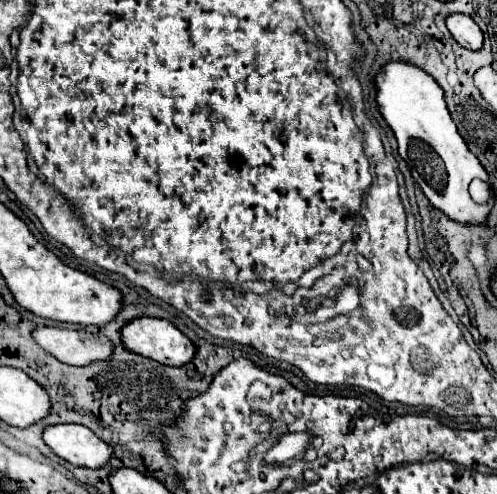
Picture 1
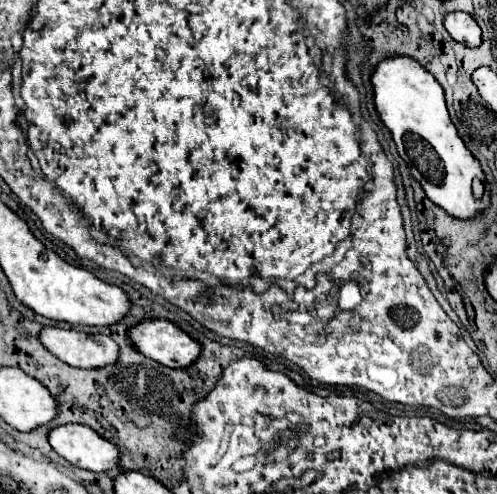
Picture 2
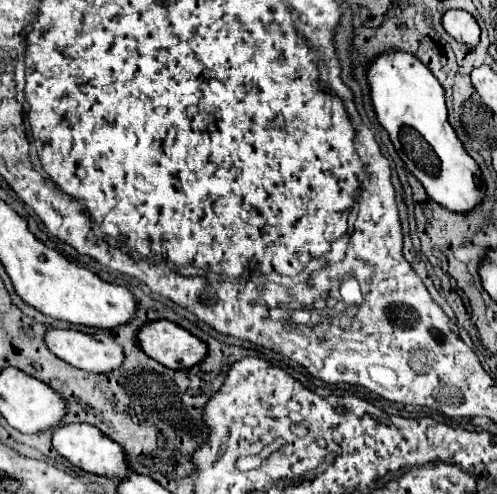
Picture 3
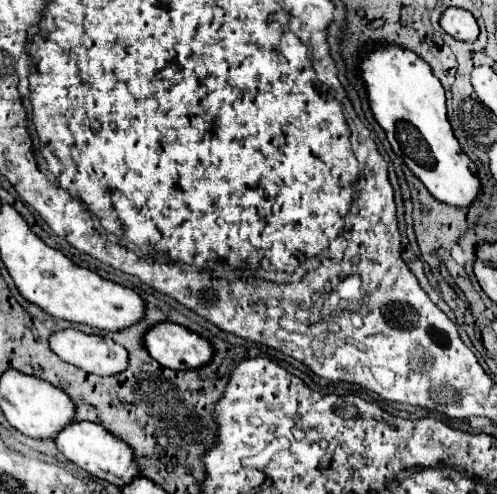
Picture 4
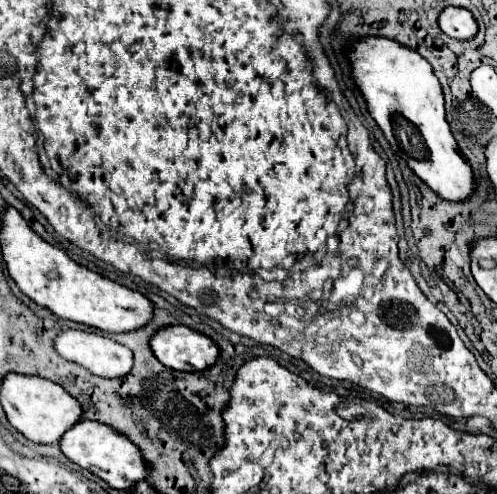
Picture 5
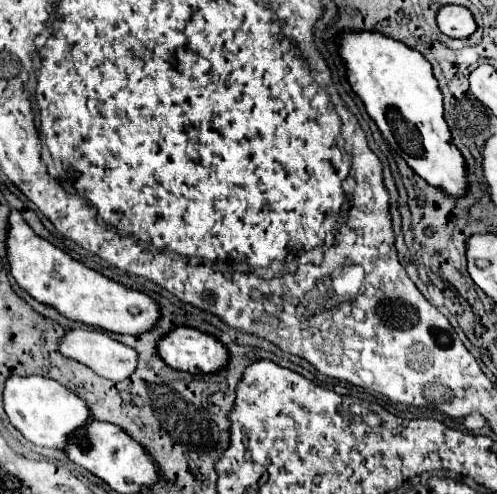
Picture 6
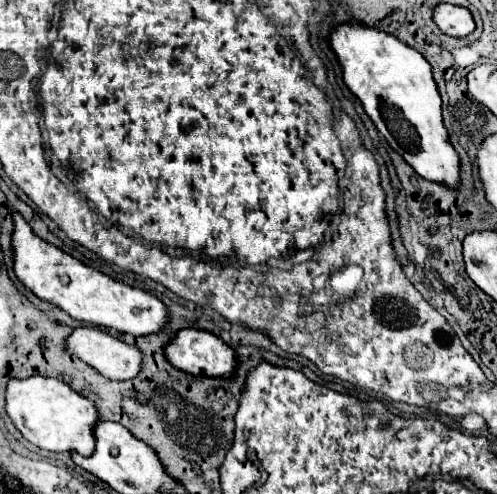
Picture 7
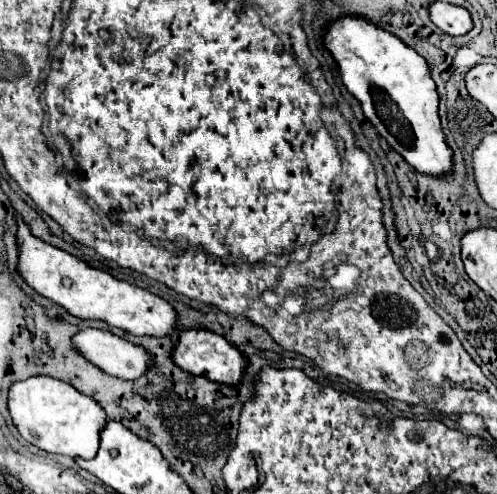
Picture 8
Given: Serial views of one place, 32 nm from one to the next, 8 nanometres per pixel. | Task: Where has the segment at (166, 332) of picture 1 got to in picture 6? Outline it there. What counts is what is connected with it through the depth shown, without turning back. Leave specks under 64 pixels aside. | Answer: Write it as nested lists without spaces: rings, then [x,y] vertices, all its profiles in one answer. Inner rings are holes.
[[[188,326],[174,328],[164,336],[158,344],[158,352],[168,366],[190,374],[222,372],[230,362],[230,354],[220,340]]]

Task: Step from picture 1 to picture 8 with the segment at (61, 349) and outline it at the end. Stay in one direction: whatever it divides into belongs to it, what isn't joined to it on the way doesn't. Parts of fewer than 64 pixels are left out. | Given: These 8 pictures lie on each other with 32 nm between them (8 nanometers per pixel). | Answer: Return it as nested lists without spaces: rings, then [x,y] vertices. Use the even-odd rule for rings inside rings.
[[[82,328],[72,342],[84,354],[84,358],[110,376],[136,380],[156,366],[152,356],[140,344],[116,336],[110,330]]]

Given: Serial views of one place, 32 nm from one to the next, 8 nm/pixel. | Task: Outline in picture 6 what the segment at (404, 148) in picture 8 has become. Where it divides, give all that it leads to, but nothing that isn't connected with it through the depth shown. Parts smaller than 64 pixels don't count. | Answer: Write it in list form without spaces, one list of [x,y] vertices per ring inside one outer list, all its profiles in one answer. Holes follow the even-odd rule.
[[[344,30],[334,40],[338,46],[338,54],[346,66],[346,80],[354,94],[358,94],[364,102],[364,108],[368,116],[376,122],[382,136],[388,140],[394,152],[398,152],[408,166],[428,184],[438,184],[444,188],[444,192],[452,196],[462,196],[466,192],[466,164],[460,156],[458,148],[452,144],[452,136],[448,132],[448,126],[444,122],[444,108],[442,108],[442,92],[438,88],[438,82],[432,74],[430,62],[416,50],[408,48],[406,44],[380,34],[380,32],[368,32],[368,30]]]

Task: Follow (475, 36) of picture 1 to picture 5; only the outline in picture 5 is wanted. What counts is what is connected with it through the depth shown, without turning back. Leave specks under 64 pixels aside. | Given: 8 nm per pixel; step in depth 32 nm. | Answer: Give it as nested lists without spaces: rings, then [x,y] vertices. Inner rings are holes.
[[[446,6],[438,16],[438,26],[444,34],[456,40],[470,40],[478,32],[472,12],[458,6]]]

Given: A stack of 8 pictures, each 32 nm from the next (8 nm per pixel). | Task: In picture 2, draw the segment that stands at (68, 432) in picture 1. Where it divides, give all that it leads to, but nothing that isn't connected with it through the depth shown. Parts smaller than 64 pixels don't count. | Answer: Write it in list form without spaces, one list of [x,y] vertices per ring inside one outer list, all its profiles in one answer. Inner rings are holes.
[[[64,424],[50,432],[50,446],[70,464],[90,472],[122,470],[120,450],[86,424]]]

